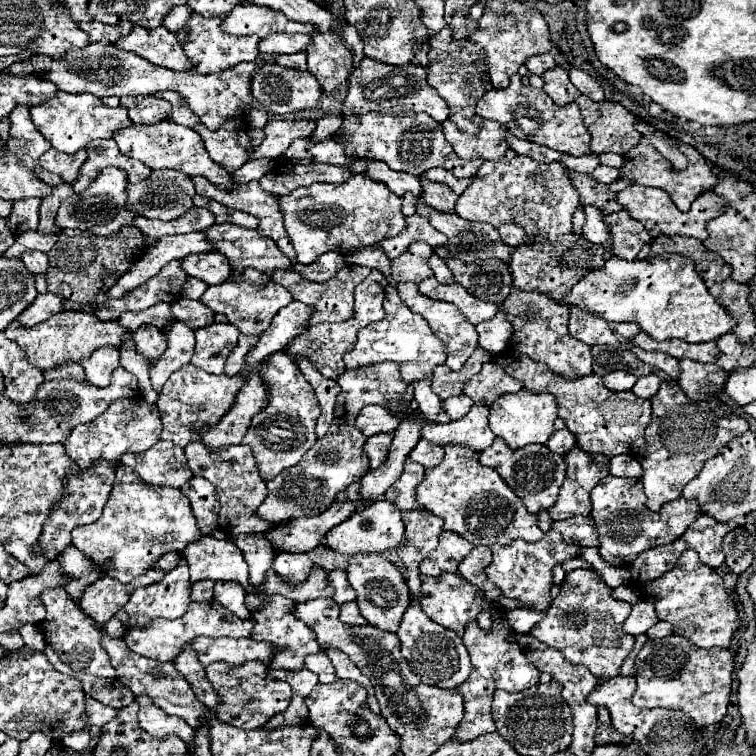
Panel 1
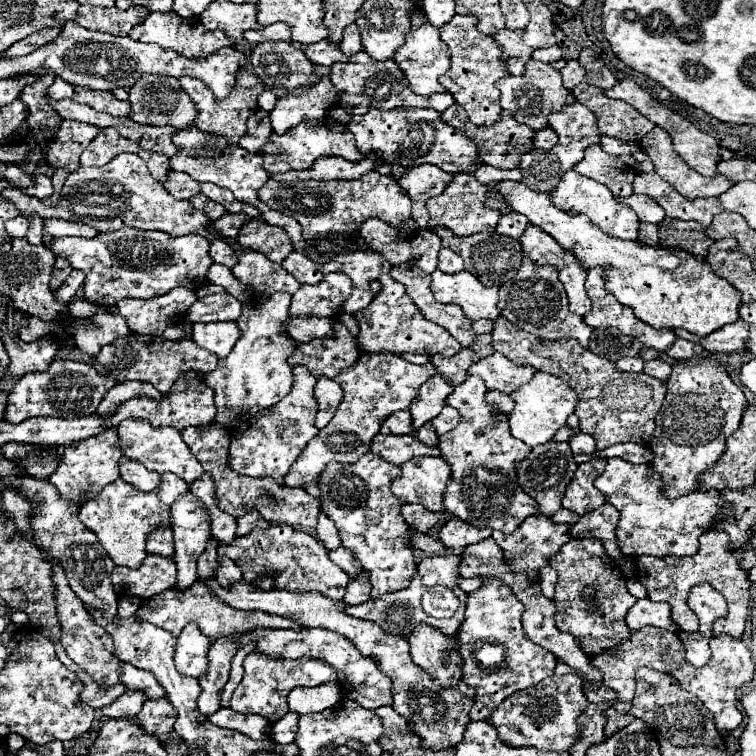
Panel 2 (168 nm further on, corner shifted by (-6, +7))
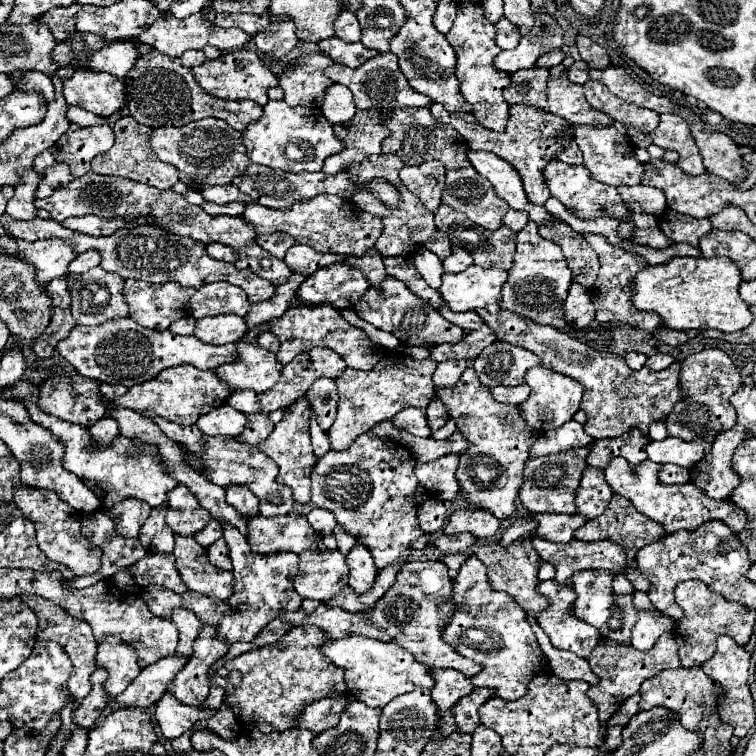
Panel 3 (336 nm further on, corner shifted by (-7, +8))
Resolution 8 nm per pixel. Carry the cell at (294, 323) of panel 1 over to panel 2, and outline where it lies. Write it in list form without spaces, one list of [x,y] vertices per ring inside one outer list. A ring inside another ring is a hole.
[[[329,273],[317,285],[301,285],[293,293],[291,315],[331,317],[341,311],[343,301],[351,295],[351,279],[343,273]]]

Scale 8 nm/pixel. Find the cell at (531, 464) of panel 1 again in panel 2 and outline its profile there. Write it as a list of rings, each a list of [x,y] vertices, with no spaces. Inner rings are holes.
[[[555,441],[533,447],[533,451],[517,465],[519,485],[523,487],[523,491],[529,497],[533,497],[537,501],[539,511],[545,515],[555,515],[561,509],[561,499],[563,499],[565,489],[567,489],[569,481],[573,479],[575,471],[577,471],[577,463],[573,459],[571,447],[567,443],[555,443]]]

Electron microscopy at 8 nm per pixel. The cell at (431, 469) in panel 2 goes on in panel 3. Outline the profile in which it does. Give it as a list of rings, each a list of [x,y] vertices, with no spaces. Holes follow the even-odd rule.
[[[448,454],[436,462],[428,464],[416,464],[414,474],[418,478],[418,484],[426,490],[432,492],[436,498],[448,502],[458,494],[458,484],[456,484],[456,466],[458,466],[458,454]]]

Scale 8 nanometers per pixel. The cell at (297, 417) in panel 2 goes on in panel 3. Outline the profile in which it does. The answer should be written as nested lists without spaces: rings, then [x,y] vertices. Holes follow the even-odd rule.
[[[300,396],[292,406],[286,408],[282,420],[274,426],[270,436],[264,442],[258,444],[258,450],[264,452],[280,468],[280,472],[276,476],[276,482],[292,488],[294,502],[298,502],[298,504],[308,504],[310,502],[308,480],[310,480],[310,472],[316,464],[316,458],[312,454],[312,444],[310,444],[310,414],[312,414],[312,408],[310,408],[308,398]]]

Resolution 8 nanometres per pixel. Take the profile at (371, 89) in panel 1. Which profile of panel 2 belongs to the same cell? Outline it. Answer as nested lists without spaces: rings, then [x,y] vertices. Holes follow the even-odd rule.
[[[359,51],[351,57],[351,63],[335,63],[331,65],[331,81],[337,87],[337,103],[347,107],[350,114],[363,115],[367,109],[395,109],[395,107],[431,107],[435,111],[445,111],[455,99],[451,93],[437,93],[431,97],[415,95],[399,65],[393,59],[375,61],[365,51]]]

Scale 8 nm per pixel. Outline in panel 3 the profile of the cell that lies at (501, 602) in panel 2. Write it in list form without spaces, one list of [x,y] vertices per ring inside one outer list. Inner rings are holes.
[[[468,556],[454,580],[454,596],[462,596],[462,604],[454,612],[444,640],[456,648],[458,654],[478,662],[482,670],[472,676],[474,686],[486,686],[494,690],[494,698],[518,700],[528,692],[528,682],[534,676],[548,674],[548,660],[542,654],[526,612],[506,592],[498,592],[490,586],[486,566],[476,558]]]

